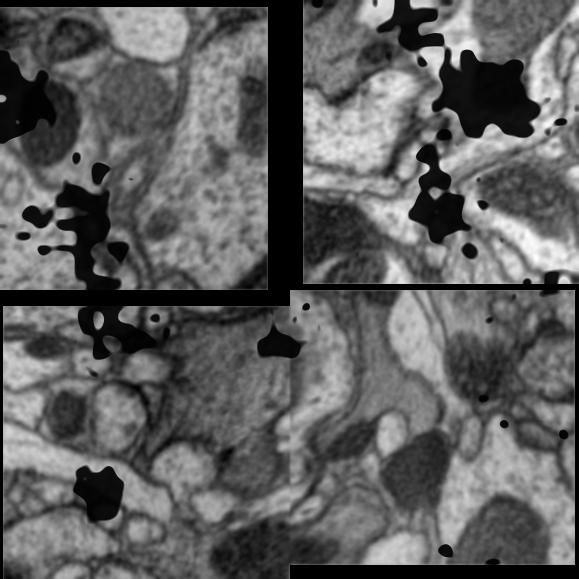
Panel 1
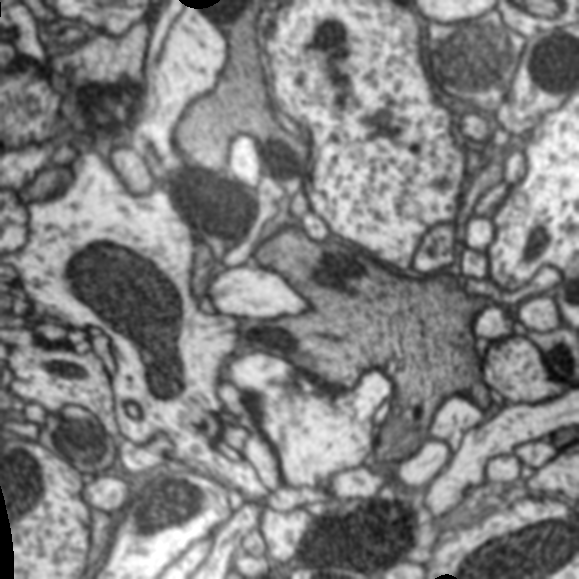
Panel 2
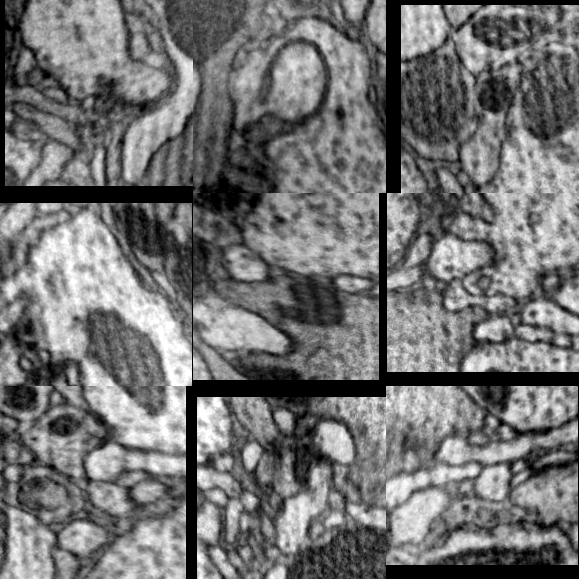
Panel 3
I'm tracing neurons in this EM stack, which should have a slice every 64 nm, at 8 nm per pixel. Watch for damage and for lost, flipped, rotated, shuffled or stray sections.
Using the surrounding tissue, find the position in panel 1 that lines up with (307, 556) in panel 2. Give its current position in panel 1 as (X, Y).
(375, 241)

